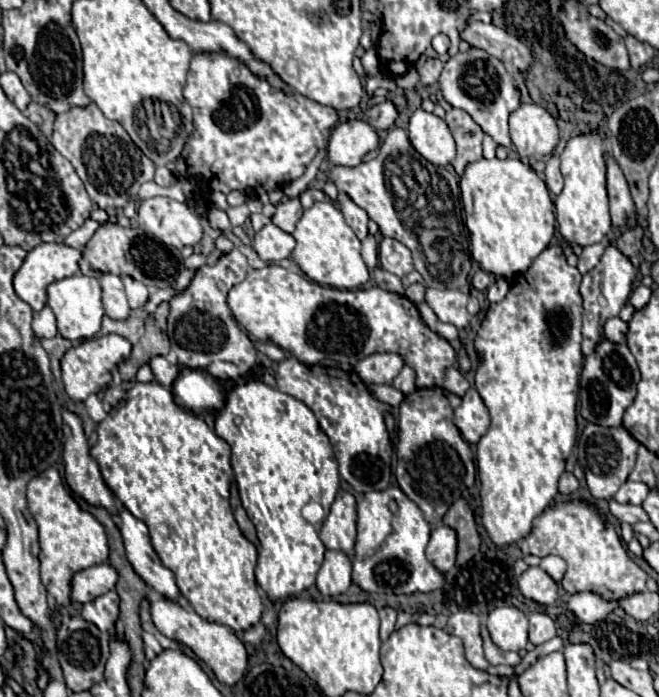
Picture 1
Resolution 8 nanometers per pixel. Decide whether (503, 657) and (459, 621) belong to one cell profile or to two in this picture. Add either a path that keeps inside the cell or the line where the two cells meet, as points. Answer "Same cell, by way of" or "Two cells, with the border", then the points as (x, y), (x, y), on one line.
Two cells, with the border (484, 622), (480, 626), (480, 634), (484, 649), (484, 656), (487, 658), (487, 661), (490, 663), (490, 666)

